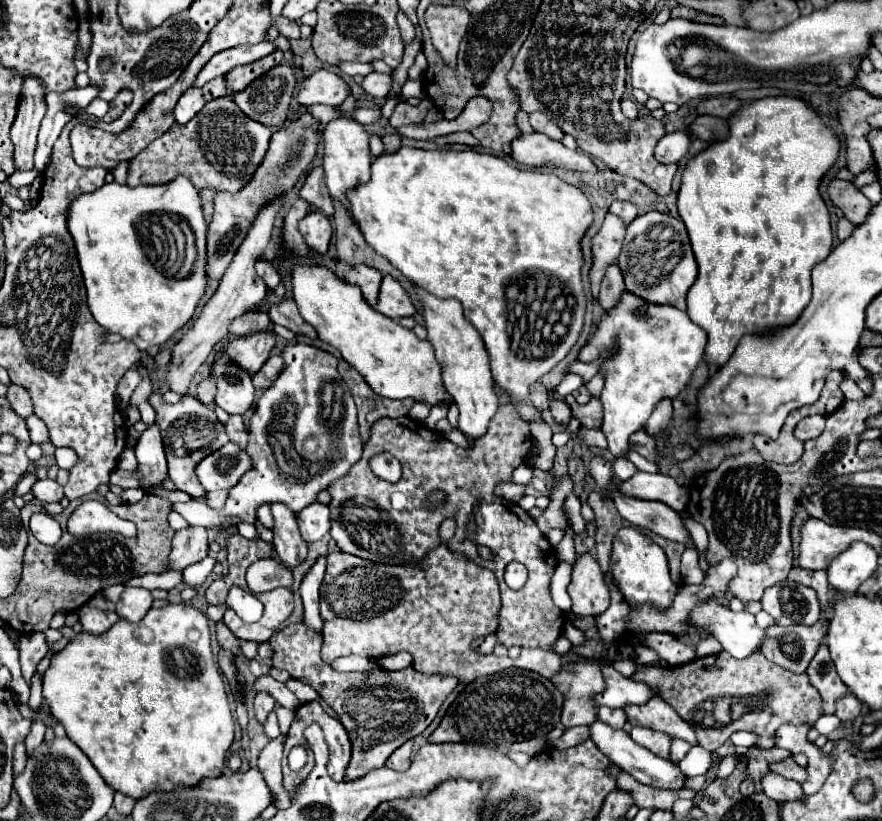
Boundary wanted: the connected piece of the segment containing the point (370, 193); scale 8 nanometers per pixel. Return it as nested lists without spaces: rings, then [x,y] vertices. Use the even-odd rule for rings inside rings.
[[[399,147],[395,153],[375,157],[371,179],[349,189],[347,199],[353,209],[353,219],[371,249],[395,265],[415,287],[441,299],[457,299],[463,305],[465,319],[485,341],[497,387],[511,399],[527,399],[529,387],[551,371],[575,345],[585,315],[579,241],[593,221],[591,205],[575,185],[551,173],[511,167],[491,153]],[[527,271],[533,271],[533,275],[549,273],[549,287],[545,277],[539,275],[533,313],[523,315],[523,331],[509,333],[505,287],[517,277],[525,277]]]

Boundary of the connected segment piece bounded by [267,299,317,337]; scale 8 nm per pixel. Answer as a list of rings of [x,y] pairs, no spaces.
[[[283,299],[283,301],[279,301],[279,303],[273,303],[267,313],[269,313],[269,319],[271,319],[275,325],[283,325],[283,327],[287,327],[289,331],[299,333],[299,335],[317,337],[315,329],[313,329],[311,325],[307,325],[305,319],[299,315],[297,305],[295,305],[293,299]]]

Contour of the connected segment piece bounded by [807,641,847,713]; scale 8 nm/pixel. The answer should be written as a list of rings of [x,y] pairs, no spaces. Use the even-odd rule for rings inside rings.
[[[823,641],[823,645],[819,647],[819,651],[815,653],[807,675],[811,677],[811,683],[819,689],[821,697],[823,697],[823,713],[833,713],[835,711],[835,701],[843,695],[847,695],[847,687],[845,683],[839,679],[831,657],[829,657],[829,649],[827,643]]]

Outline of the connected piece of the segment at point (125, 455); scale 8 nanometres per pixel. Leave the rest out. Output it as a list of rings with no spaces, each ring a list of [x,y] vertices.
[[[125,449],[119,457],[119,469],[125,469],[125,471],[135,471],[137,469],[137,457],[133,453],[133,449]]]

